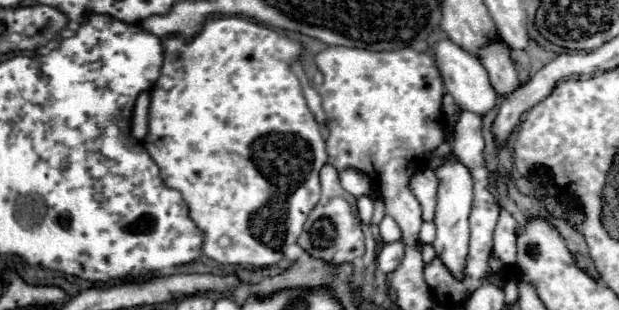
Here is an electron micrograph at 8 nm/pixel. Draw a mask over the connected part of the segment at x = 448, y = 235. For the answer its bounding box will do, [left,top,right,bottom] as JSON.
[432,155,472,275]

